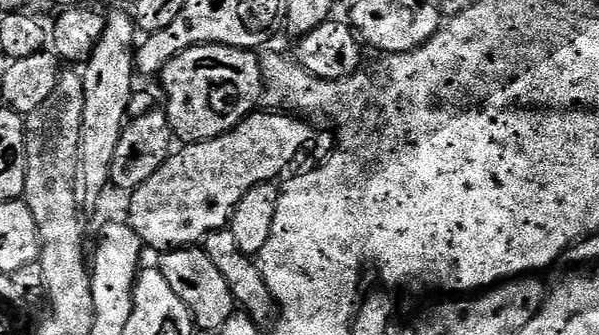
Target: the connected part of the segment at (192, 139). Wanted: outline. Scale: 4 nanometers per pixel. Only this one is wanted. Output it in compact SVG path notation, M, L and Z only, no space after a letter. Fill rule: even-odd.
M205 45L177 53L161 72L172 136L183 145L200 143L221 137L252 114L263 97L263 70L259 60L254 50L225 45Z

